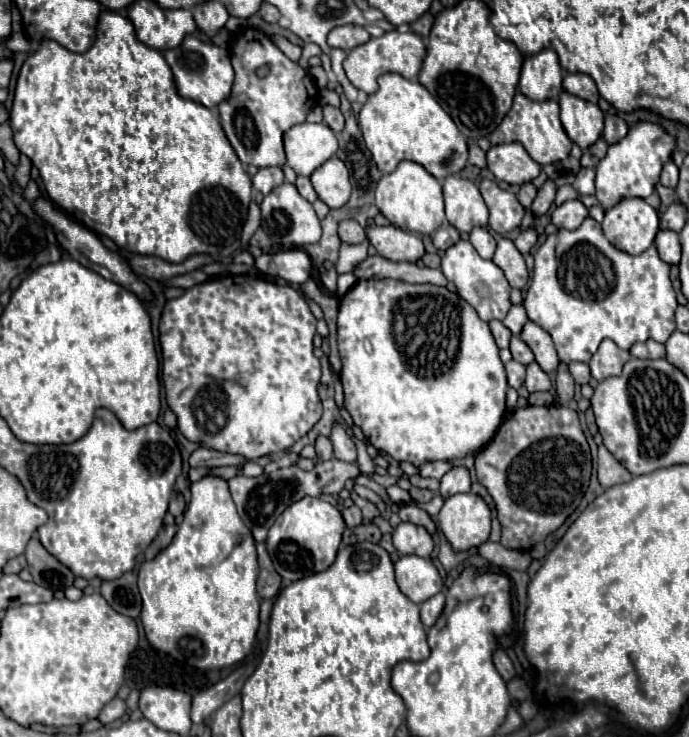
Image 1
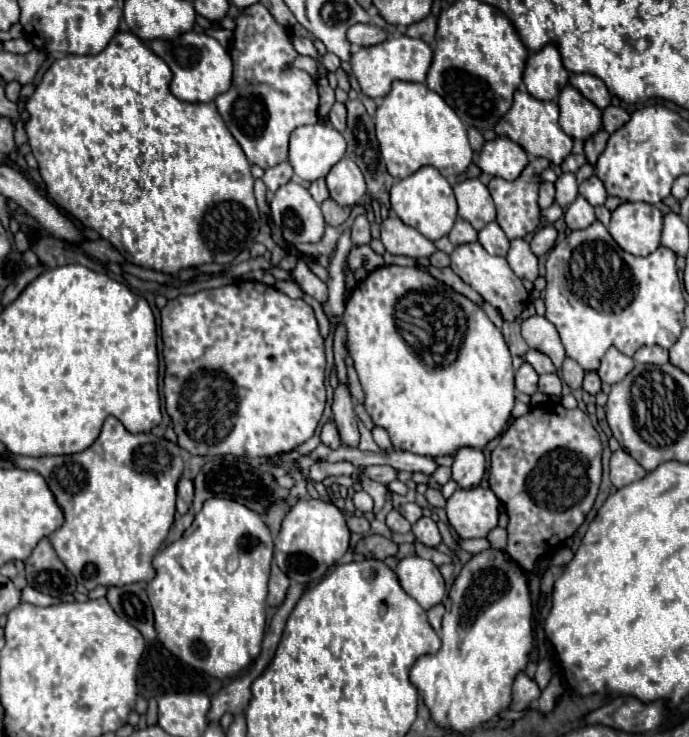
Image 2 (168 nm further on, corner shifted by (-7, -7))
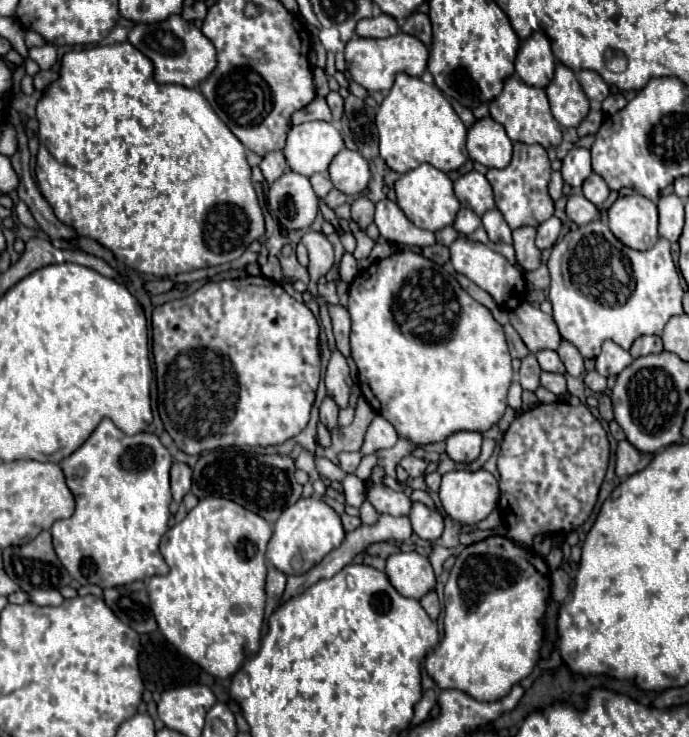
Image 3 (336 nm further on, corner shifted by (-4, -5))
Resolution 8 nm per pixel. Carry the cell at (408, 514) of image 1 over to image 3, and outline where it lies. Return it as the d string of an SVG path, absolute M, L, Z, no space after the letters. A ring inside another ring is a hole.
M375 466L371 476L369 476L367 500L375 506L375 510L379 514L391 514L391 516L409 514L409 508L411 508L409 496L403 492L395 492L389 486L385 486L383 478L385 478L385 470L381 466Z

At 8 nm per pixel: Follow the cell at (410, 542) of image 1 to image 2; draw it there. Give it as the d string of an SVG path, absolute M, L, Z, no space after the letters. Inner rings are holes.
M426 516L420 518L416 524L412 524L412 534L416 536L418 542L422 542L424 546L430 546L430 548L436 548L442 542L436 522Z

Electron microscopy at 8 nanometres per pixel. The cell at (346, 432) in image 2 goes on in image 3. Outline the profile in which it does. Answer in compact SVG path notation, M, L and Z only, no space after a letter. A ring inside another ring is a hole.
M333 350L331 354L331 360L325 372L325 384L327 384L327 394L333 396L333 400L337 400L339 408L345 408L349 404L353 380L349 376L349 364L339 350Z

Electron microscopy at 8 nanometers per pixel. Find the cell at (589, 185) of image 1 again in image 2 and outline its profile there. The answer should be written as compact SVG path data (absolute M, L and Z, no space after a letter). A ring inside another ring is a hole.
M590 176L588 180L584 180L580 184L580 196L584 196L592 206L598 206L598 204L604 204L608 194L604 190L604 184L600 182L600 178L596 176Z

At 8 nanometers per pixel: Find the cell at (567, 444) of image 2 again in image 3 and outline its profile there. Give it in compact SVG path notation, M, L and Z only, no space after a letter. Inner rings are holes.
M555 402L555 404L537 404L535 408L521 412L503 436L501 454L497 460L497 468L501 474L499 510L507 526L507 538L511 538L521 546L531 546L535 534L571 532L573 528L581 526L589 518L597 502L597 494L603 484L607 466L609 466L609 438L601 422L591 414L587 406L583 404L571 406L567 402Z

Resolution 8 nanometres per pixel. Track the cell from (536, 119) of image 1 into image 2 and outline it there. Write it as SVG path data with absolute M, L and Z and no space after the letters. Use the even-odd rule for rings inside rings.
M520 88L514 94L514 104L510 112L498 122L496 134L506 136L516 144L520 144L532 158L546 158L548 162L560 166L572 152L572 138L564 134L558 118L560 118L560 110L556 102L540 102Z

